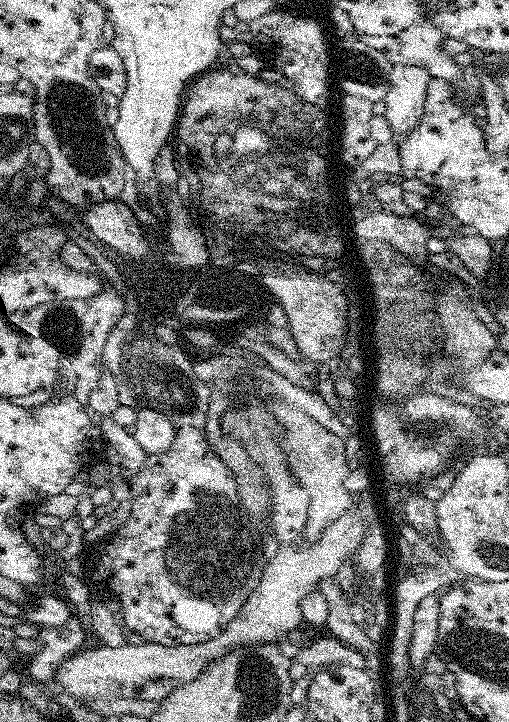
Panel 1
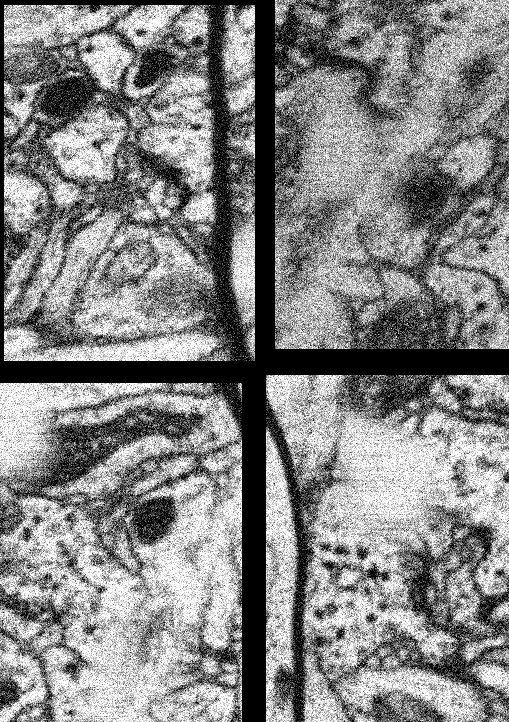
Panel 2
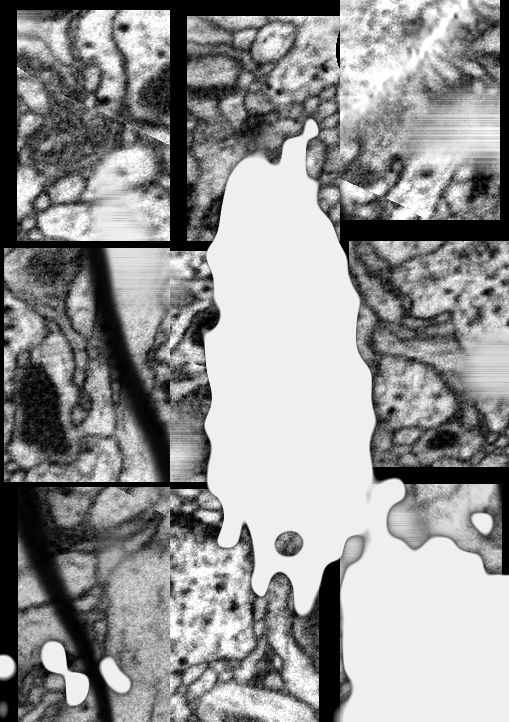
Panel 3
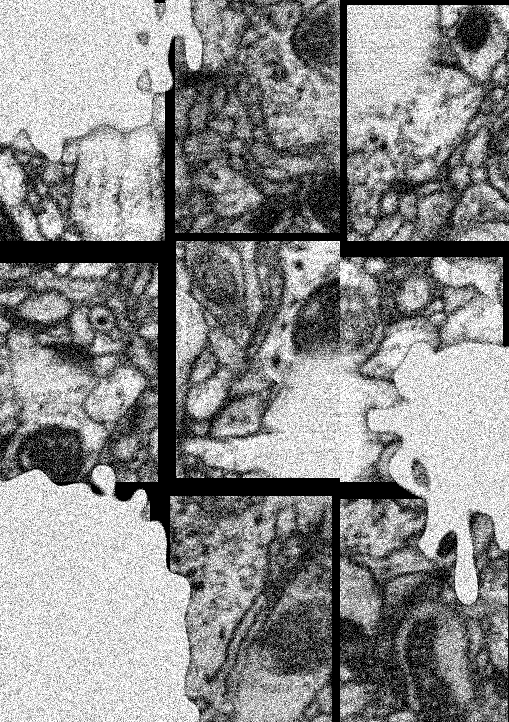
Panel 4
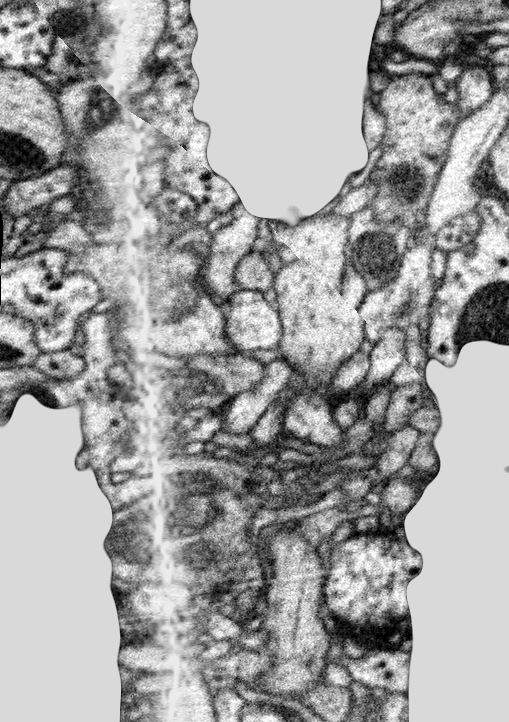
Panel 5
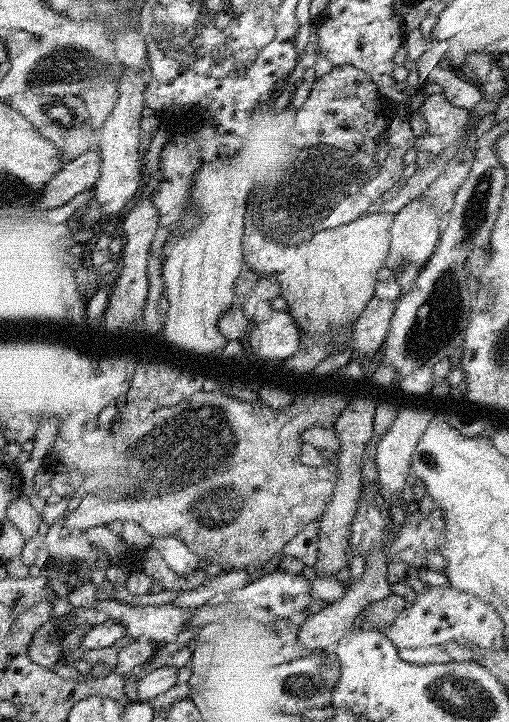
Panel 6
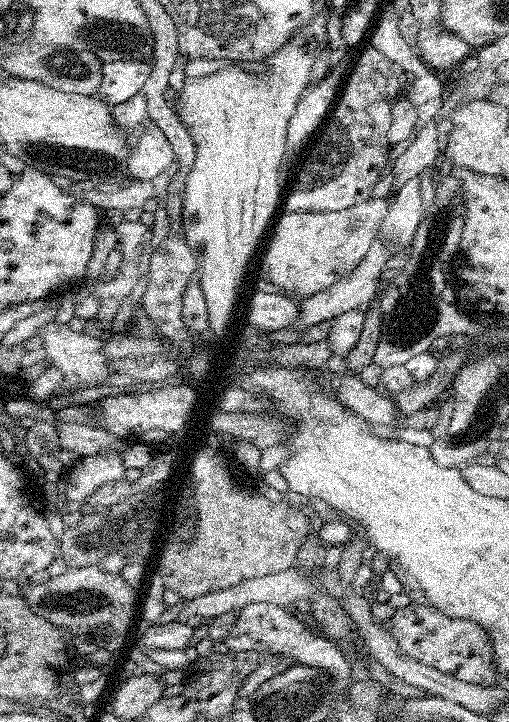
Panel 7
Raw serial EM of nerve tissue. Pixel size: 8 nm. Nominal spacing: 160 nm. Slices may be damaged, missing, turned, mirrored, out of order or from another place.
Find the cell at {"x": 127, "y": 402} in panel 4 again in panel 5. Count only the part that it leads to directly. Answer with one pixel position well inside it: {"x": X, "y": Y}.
{"x": 476, "y": 84}

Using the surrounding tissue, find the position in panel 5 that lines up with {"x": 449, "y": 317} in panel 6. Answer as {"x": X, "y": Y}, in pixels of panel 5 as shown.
{"x": 425, "y": 298}

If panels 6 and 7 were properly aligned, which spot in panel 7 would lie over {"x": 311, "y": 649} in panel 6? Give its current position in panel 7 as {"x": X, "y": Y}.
{"x": 282, "y": 674}

